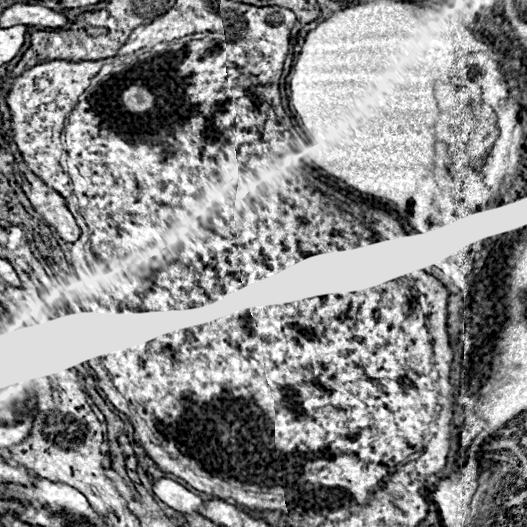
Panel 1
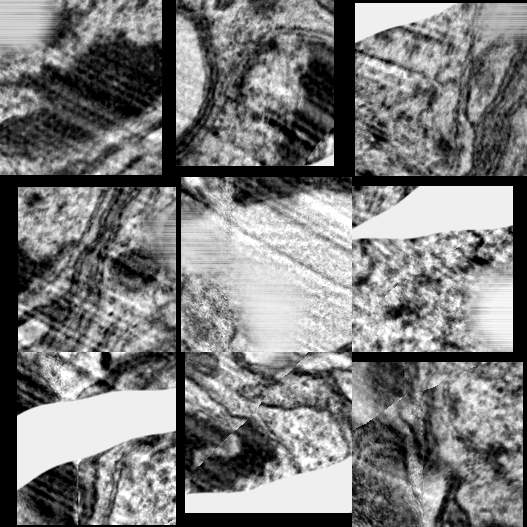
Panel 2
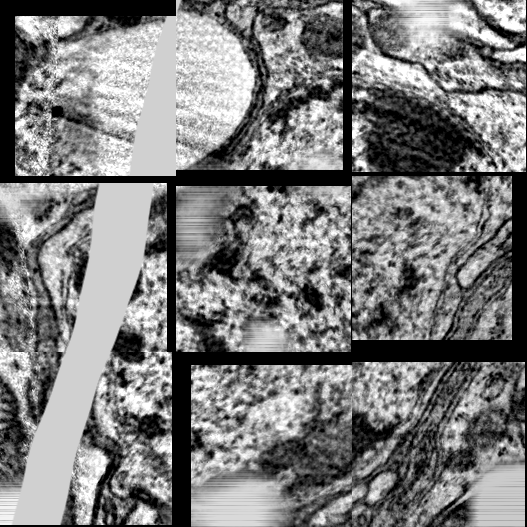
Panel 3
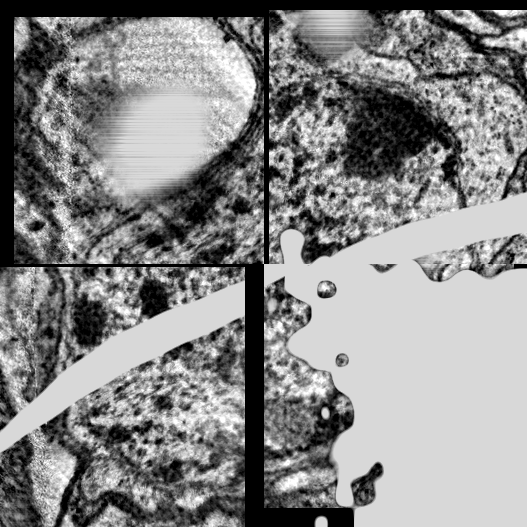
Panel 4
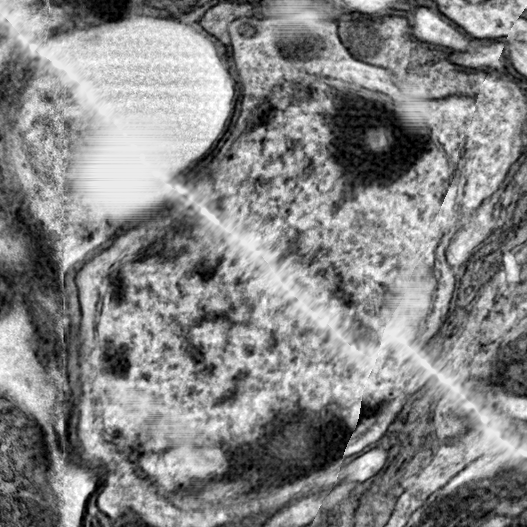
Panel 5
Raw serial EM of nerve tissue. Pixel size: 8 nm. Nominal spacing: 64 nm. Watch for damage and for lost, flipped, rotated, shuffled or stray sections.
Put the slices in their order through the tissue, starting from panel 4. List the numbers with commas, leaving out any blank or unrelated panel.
4, 3, 5, 1, 2

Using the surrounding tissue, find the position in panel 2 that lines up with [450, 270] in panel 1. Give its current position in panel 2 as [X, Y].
[73, 390]

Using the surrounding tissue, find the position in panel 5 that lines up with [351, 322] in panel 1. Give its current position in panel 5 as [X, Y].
[177, 302]

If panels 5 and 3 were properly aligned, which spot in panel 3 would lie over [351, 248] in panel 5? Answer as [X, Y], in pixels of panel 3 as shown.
[372, 235]

